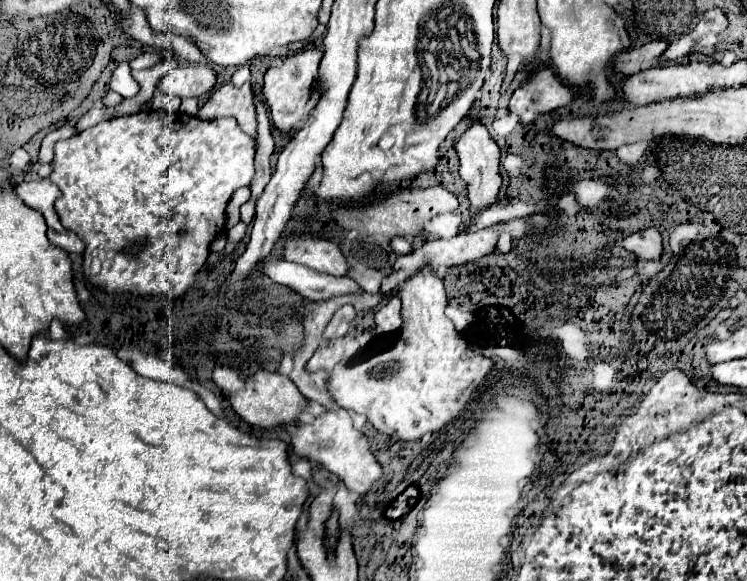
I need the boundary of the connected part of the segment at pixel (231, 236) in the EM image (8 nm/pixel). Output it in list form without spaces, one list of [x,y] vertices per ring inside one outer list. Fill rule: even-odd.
[[[239,222],[227,232],[227,239],[235,245],[245,237],[247,226],[243,222]]]

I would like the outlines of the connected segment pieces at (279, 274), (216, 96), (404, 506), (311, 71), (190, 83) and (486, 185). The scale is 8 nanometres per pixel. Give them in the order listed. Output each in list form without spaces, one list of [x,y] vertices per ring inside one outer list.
[[[269,257],[263,267],[263,275],[273,283],[289,287],[293,293],[305,299],[329,299],[343,293],[361,293],[357,283],[349,277],[331,277],[315,273],[299,263],[287,263],[277,257]]]
[[[227,83],[221,89],[213,91],[209,101],[199,109],[197,117],[203,121],[213,121],[213,119],[221,119],[221,117],[235,117],[239,121],[239,127],[255,139],[257,119],[255,119],[251,83],[245,83],[241,87]]]
[[[407,487],[401,495],[397,495],[397,497],[391,501],[391,505],[385,509],[385,517],[387,517],[387,519],[399,519],[399,517],[403,517],[403,515],[413,507],[413,503],[417,501],[417,497],[419,497],[417,487]]]
[[[305,49],[299,53],[293,53],[285,57],[281,63],[273,65],[265,73],[263,83],[263,97],[265,103],[271,109],[271,121],[273,125],[285,135],[291,129],[301,129],[301,125],[307,121],[311,109],[319,101],[319,89],[315,89],[315,81],[319,81],[319,61],[323,57],[321,49]]]
[[[183,65],[161,77],[159,89],[177,97],[203,97],[217,83],[217,73],[209,65]]]
[[[473,119],[471,125],[455,139],[453,143],[457,155],[459,155],[459,163],[461,163],[461,171],[459,175],[467,181],[467,191],[469,191],[469,201],[473,201],[473,209],[475,215],[493,205],[497,201],[497,193],[501,189],[501,175],[499,175],[499,147],[497,143],[491,139],[489,131],[485,129],[485,125],[479,119]]]

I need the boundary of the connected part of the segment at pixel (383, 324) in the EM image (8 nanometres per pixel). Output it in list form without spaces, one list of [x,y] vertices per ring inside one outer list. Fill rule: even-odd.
[[[393,295],[385,305],[381,305],[375,313],[375,323],[385,331],[385,333],[391,333],[391,331],[397,331],[401,325],[403,325],[403,319],[401,319],[401,301],[397,295]]]

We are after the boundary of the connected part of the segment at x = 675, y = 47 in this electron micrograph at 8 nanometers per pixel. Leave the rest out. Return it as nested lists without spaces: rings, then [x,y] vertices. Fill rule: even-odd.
[[[690,34],[685,35],[670,44],[670,46],[664,52],[661,60],[675,60],[686,57],[696,43],[697,39],[693,40],[693,38],[690,37]]]

